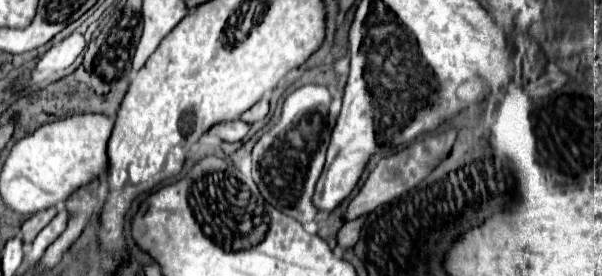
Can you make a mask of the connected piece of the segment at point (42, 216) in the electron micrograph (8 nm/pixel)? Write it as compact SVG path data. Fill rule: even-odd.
M50 208L46 212L36 212L34 216L30 216L22 224L22 242L32 244L32 238L36 238L36 234L54 218L54 214L56 214L56 208Z

